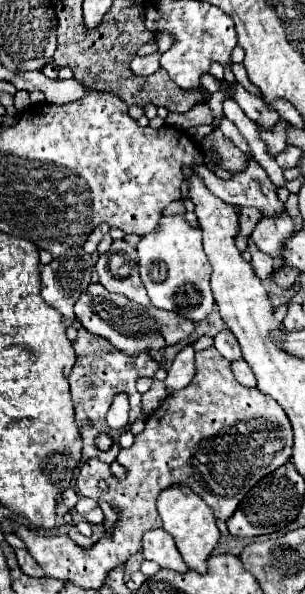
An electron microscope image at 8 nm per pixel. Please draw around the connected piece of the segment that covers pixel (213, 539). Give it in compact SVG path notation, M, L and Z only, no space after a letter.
M172 485L158 495L158 513L162 517L164 531L168 531L174 537L176 547L182 559L186 561L186 565L198 573L204 573L206 559L210 557L210 553L214 551L220 539L214 511L188 485Z

